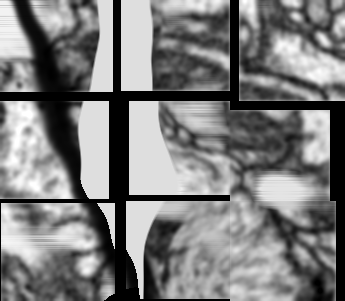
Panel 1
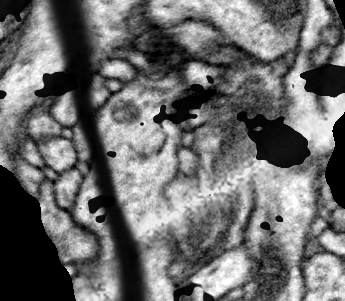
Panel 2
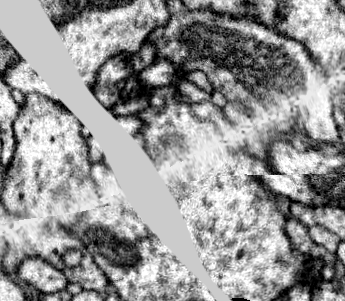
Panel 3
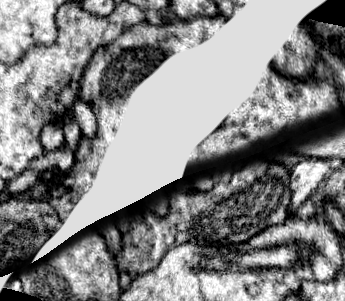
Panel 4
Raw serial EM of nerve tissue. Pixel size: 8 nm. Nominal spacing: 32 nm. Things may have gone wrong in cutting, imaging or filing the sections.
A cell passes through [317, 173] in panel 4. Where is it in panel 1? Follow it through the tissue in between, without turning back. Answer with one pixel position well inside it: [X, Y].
[321, 133]

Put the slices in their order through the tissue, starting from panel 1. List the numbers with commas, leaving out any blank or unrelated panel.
1, 3, 2, 4

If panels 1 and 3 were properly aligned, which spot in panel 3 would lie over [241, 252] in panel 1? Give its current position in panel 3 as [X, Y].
[252, 224]

